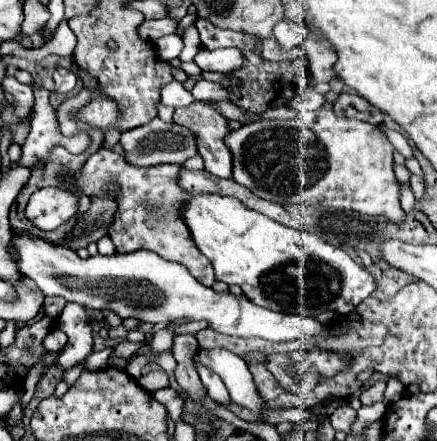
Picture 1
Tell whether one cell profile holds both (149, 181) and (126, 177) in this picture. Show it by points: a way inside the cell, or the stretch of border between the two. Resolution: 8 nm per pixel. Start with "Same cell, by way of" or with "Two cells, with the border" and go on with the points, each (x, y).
Same cell, by way of (135, 181)

